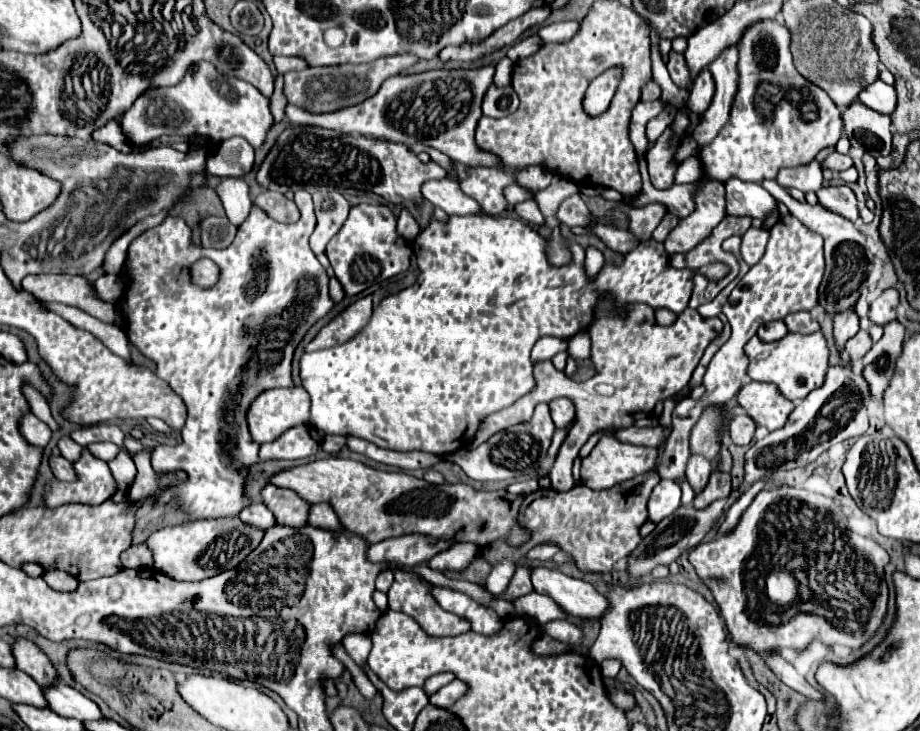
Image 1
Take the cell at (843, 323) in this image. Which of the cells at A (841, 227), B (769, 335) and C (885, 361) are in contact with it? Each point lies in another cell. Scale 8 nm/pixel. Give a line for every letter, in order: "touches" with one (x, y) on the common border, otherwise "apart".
A: touches (843, 310)
B: apart
C: apart

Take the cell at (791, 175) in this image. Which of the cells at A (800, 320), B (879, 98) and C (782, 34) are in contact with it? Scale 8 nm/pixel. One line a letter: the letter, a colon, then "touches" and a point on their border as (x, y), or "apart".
A: apart
B: apart
C: touches (793, 166)

